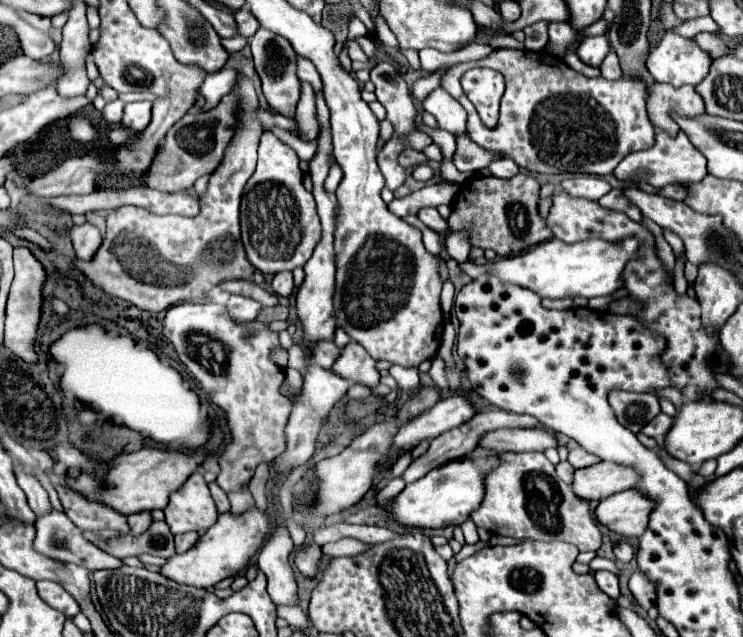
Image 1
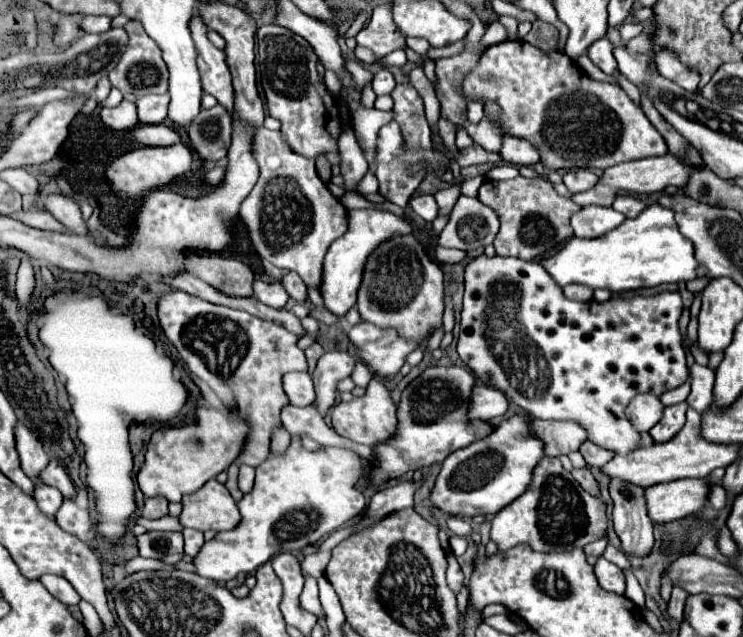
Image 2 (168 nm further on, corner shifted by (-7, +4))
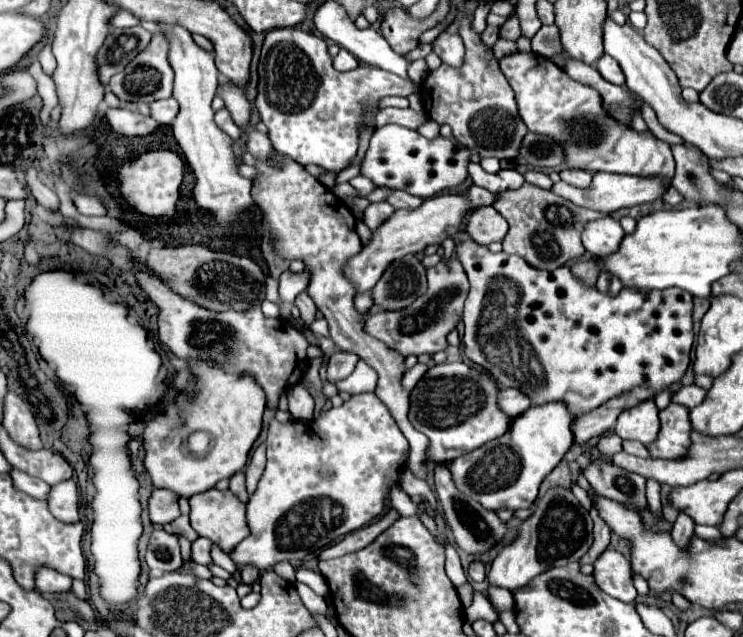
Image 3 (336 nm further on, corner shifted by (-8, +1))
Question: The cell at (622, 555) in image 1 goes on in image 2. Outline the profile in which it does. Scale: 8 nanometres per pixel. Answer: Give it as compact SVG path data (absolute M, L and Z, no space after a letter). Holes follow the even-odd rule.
M623 479L609 481L613 499L615 533L627 555L647 555L653 547L653 521L645 511L645 489L625 483Z

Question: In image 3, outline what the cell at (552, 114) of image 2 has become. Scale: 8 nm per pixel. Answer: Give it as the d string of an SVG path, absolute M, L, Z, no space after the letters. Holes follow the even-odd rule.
M514 52L500 60L500 68L514 90L518 114L526 128L558 142L564 152L566 168L664 178L674 176L674 158L668 142L658 140L650 130L636 132L612 118L604 110L598 90L568 78L568 74L560 70L550 58L534 52Z

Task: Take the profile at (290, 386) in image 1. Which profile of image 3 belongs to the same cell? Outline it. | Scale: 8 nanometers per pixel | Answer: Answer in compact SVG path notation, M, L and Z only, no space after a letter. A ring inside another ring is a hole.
M296 384L288 390L288 404L294 420L312 420L314 398L302 384Z

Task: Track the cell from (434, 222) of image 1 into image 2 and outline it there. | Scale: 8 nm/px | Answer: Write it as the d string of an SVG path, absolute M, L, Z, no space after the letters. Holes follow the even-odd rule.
M417 195L417 197L411 197L409 199L409 207L419 215L423 217L425 221L433 221L437 217L437 211L439 211L439 205L435 201L433 195Z

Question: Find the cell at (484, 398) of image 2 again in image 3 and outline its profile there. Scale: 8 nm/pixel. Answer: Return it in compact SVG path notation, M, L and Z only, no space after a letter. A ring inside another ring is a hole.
M502 388L498 392L498 408L510 418L520 416L524 410L528 410L528 406L530 406L530 398L526 398L520 390Z

